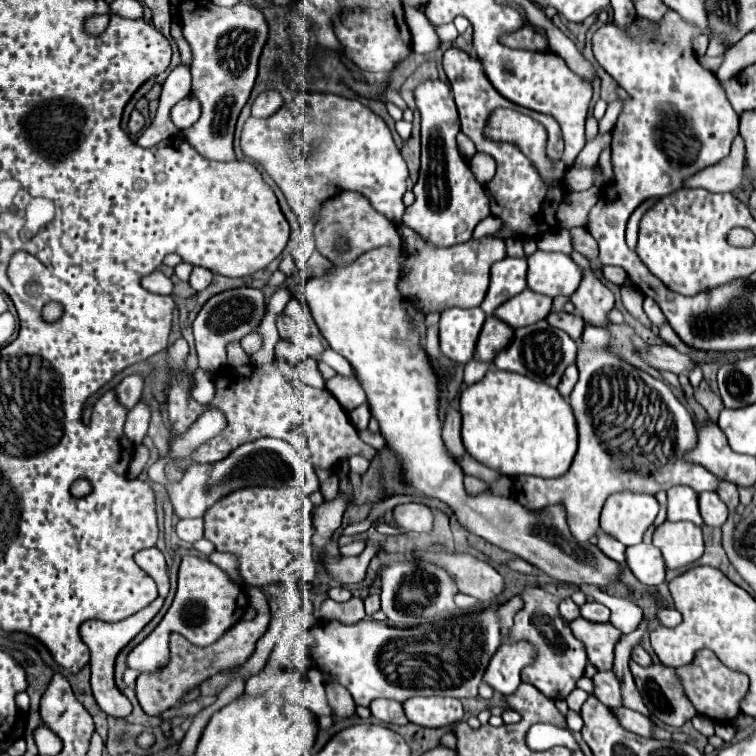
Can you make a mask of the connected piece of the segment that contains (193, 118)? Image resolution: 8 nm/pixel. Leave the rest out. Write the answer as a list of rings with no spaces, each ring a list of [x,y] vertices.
[[[194,95],[184,97],[180,103],[172,109],[172,121],[178,129],[188,129],[200,119],[200,103]]]

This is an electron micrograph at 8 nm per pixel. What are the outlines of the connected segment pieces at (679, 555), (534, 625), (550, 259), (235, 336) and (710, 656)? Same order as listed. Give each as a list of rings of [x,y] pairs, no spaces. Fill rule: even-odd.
[[[664,521],[656,527],[652,543],[662,551],[668,569],[692,565],[704,553],[702,529],[690,521]]]
[[[526,587],[522,599],[524,607],[516,613],[514,625],[504,641],[510,643],[512,639],[528,639],[528,643],[536,647],[536,659],[524,667],[522,681],[536,685],[538,691],[542,691],[546,697],[564,699],[576,687],[576,681],[584,675],[584,667],[588,663],[584,645],[572,635],[568,623],[564,623],[560,617],[558,603],[550,593],[542,591],[540,587]]]
[[[536,251],[528,259],[528,287],[534,293],[548,297],[570,297],[580,281],[582,271],[566,253]]]
[[[242,287],[214,295],[194,319],[194,339],[198,345],[200,369],[204,371],[222,369],[226,365],[226,345],[232,341],[240,341],[244,335],[252,333],[262,321],[264,309],[266,309],[266,299],[258,289]]]
[[[706,649],[698,651],[689,665],[676,671],[688,699],[692,701],[700,715],[706,715],[716,721],[732,721],[740,713],[740,701],[748,691],[748,677],[722,665],[712,651]]]

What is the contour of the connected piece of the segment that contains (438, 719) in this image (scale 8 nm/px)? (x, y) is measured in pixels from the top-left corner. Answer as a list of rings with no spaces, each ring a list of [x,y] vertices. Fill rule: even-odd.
[[[412,697],[404,701],[404,711],[420,727],[448,727],[464,719],[460,699],[452,697]]]

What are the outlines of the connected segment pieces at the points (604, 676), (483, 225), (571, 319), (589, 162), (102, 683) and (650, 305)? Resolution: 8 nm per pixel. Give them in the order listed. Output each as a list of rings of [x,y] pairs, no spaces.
[[[598,671],[592,677],[594,683],[594,691],[592,695],[604,703],[606,707],[620,707],[622,705],[622,697],[620,697],[620,681],[616,679],[614,671]]]
[[[490,215],[490,217],[486,217],[484,221],[478,223],[478,227],[474,229],[474,237],[480,239],[480,237],[486,237],[486,235],[496,235],[496,231],[500,231],[500,219]]]
[[[566,311],[550,313],[550,315],[546,317],[546,321],[548,321],[552,327],[556,327],[556,329],[566,331],[574,341],[580,339],[582,329],[584,329],[584,319],[582,319],[578,313],[566,313]]]
[[[606,133],[606,135],[598,135],[594,141],[590,141],[582,151],[580,151],[580,155],[576,157],[576,165],[578,167],[592,167],[594,163],[596,163],[596,159],[598,159],[598,155],[600,155],[600,151],[604,149],[604,145],[608,145],[610,143],[610,133]]]
[[[156,597],[152,605],[144,607],[144,611],[140,611],[134,617],[128,617],[128,619],[124,619],[120,623],[88,621],[88,623],[82,625],[80,635],[82,635],[84,643],[90,647],[90,684],[92,693],[94,693],[94,699],[100,705],[100,709],[112,717],[128,717],[130,711],[132,711],[132,703],[126,695],[120,693],[120,689],[114,683],[114,661],[116,661],[116,655],[124,649],[124,645],[128,645],[152,621],[152,617],[160,611],[162,603],[164,603],[164,599],[162,597]]]
[[[646,297],[646,299],[644,299],[644,311],[646,311],[646,315],[648,315],[648,319],[652,321],[652,325],[654,325],[654,327],[660,327],[660,325],[664,325],[664,323],[666,323],[664,313],[660,311],[660,307],[658,307],[650,297]]]

